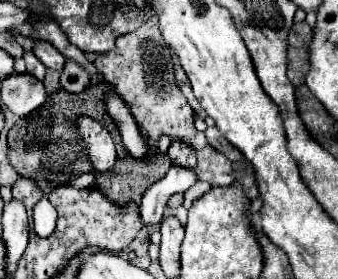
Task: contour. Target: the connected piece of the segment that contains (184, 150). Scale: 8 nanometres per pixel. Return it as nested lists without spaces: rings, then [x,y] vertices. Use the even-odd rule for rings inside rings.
[[[173,142],[167,152],[173,166],[181,168],[195,168],[195,152],[185,142]]]

